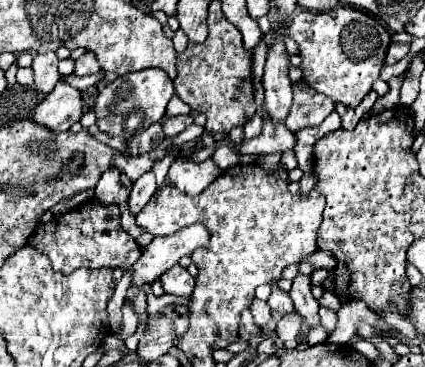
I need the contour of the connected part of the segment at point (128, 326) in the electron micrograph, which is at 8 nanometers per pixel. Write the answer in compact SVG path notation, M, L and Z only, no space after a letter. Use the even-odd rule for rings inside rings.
M124 303L122 313L124 313L124 319L122 319L122 339L126 339L126 337L134 335L136 325L138 325L138 317L136 317L134 307L130 303Z

